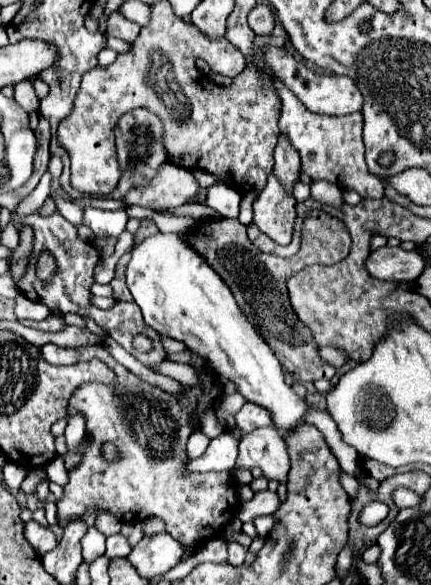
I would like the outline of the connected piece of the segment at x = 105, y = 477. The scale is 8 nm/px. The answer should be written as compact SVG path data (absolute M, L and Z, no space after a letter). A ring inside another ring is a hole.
M47 343L39 349L39 353L51 365L73 365L79 361L99 359L115 373L115 381L111 385L83 383L71 395L69 413L85 413L91 443L89 449L85 449L81 467L69 473L65 497L57 503L59 519L77 519L87 507L107 509L123 523L141 523L151 515L159 517L165 523L165 531L185 547L181 561L193 557L195 549L205 541L219 537L221 529L231 523L241 505L237 487L233 487L235 481L231 481L229 471L185 473L185 443L189 435L201 427L199 415L209 411L213 401L223 393L221 383L207 381L207 371L195 367L201 387L185 387L179 397L173 397L119 365L105 345L63 349ZM103 443L113 443L119 457L107 461L101 451Z

